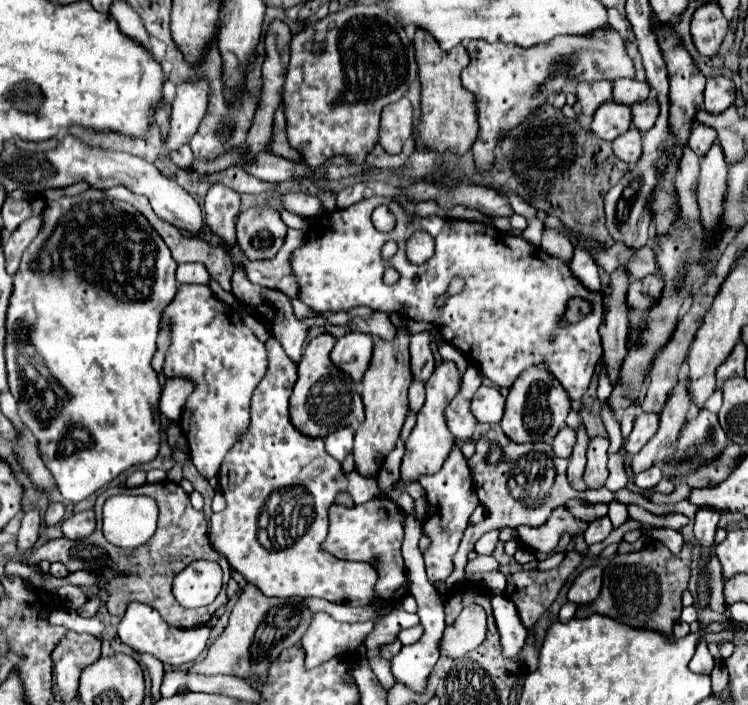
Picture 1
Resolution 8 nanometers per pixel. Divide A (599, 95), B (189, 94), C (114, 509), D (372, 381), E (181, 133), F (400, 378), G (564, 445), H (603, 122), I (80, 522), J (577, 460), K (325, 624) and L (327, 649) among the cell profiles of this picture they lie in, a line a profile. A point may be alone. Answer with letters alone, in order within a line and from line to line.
A
B E
C
D F
G
H
I
J
K L

